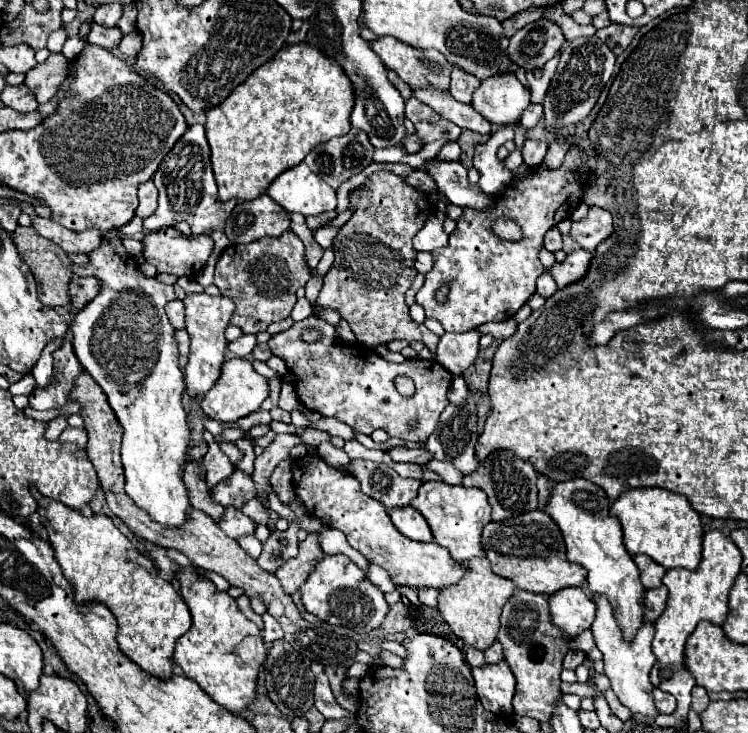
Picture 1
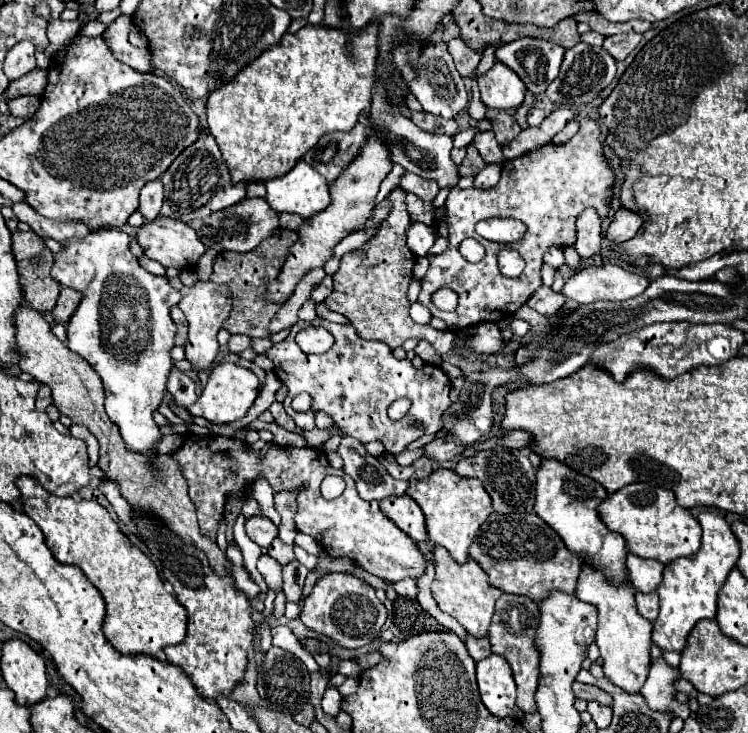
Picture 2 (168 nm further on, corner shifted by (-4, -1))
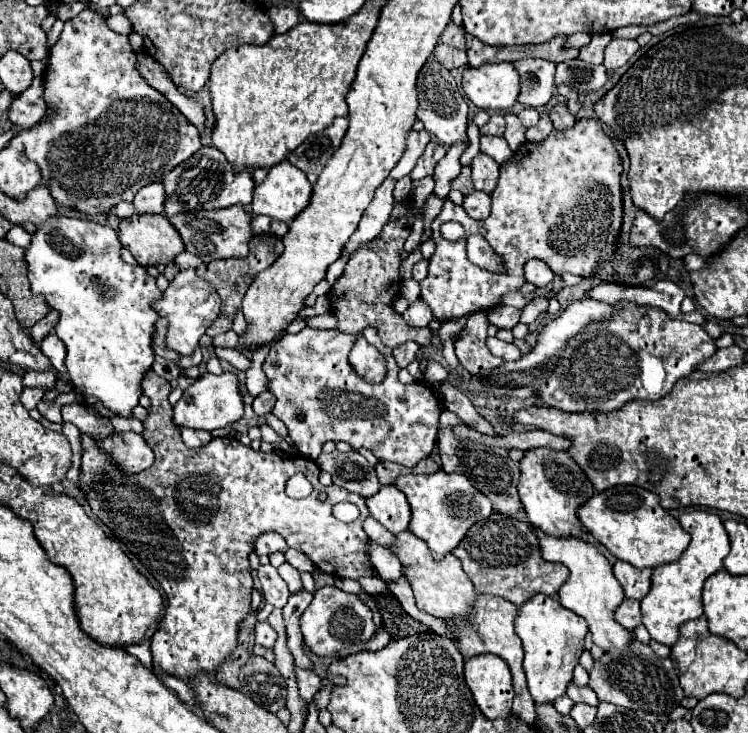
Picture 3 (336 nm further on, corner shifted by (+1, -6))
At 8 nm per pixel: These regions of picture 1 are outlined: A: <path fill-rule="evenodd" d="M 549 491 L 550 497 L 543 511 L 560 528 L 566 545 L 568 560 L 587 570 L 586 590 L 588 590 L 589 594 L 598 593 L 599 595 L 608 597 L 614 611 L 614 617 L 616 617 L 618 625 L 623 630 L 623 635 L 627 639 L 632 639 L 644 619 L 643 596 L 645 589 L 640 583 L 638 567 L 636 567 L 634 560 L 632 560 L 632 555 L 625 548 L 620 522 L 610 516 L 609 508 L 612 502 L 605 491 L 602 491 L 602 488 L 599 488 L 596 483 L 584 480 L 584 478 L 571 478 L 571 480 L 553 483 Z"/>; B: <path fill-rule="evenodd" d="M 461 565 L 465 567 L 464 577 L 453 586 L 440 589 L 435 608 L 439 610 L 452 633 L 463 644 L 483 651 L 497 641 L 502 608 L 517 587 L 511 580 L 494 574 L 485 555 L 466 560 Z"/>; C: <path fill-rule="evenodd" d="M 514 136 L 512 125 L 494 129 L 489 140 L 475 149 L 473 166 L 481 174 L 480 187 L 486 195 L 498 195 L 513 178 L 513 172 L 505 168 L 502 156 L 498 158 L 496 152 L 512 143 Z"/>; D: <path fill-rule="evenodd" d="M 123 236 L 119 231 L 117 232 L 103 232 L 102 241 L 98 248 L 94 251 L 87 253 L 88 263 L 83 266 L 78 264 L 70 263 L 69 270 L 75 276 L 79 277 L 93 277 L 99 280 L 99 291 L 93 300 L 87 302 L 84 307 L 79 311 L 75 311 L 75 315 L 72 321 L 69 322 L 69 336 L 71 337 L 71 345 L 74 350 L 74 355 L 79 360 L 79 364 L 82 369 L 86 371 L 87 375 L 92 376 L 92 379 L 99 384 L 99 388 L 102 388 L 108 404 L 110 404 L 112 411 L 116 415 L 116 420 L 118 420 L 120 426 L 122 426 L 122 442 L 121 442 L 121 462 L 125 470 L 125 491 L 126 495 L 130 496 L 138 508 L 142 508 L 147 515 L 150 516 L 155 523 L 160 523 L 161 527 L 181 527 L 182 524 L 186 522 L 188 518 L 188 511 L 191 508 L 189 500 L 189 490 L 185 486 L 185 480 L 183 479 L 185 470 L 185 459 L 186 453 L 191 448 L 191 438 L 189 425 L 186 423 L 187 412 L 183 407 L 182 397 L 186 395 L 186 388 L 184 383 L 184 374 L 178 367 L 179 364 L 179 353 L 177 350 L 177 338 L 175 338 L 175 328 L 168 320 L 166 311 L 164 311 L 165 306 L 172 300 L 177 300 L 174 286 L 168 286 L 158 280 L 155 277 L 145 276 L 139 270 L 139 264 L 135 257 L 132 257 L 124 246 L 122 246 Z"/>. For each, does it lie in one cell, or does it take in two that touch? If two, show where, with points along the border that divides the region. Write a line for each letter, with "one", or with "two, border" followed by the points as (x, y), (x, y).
A: one
B: one
C: one
D: one

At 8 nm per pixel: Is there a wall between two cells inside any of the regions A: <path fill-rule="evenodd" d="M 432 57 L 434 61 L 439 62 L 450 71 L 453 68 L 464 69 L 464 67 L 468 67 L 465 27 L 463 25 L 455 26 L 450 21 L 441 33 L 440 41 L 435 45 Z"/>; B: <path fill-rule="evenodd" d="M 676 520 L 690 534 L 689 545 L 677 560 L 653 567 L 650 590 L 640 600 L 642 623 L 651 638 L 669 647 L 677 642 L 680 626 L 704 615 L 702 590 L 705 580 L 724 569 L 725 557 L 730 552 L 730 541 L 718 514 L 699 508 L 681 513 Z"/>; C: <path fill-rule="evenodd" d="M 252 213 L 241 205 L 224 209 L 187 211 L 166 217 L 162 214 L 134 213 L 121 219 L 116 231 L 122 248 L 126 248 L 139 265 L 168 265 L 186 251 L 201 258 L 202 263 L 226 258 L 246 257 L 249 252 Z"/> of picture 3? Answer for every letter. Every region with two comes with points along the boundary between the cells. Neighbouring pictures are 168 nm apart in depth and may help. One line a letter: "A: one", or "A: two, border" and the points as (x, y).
A: two, border (440, 41), (453, 46), (465, 49)
B: one
C: two, border (168, 217), (168, 221), (180, 235), (180, 240), (185, 250)

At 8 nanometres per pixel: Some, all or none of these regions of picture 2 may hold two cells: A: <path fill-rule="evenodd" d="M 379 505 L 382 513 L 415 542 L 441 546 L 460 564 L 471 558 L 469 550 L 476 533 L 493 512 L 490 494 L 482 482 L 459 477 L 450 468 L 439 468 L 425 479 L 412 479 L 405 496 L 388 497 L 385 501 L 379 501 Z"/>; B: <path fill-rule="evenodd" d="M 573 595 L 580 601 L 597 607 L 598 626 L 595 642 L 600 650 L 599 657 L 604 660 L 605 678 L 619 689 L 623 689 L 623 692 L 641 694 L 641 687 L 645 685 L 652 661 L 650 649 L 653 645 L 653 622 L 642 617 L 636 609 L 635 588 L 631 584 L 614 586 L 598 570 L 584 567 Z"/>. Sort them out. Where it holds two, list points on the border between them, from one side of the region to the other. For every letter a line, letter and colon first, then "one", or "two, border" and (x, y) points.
A: two, border (406, 494), (417, 504), (423, 514), (428, 542)
B: one

